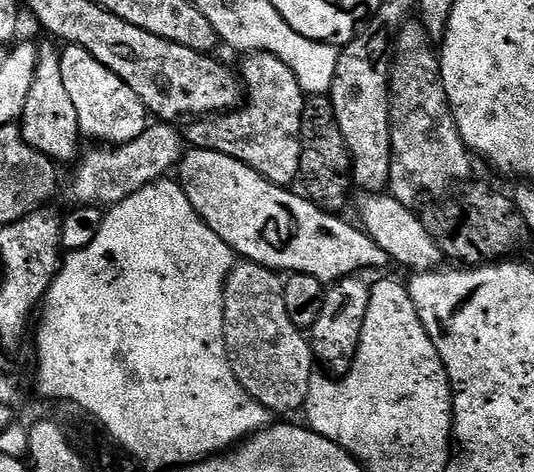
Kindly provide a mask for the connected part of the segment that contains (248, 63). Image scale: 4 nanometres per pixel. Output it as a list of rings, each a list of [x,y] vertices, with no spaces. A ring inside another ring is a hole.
[[[252,51],[245,57],[248,58],[245,59],[244,66],[238,69],[238,76],[246,90],[246,100],[231,111],[193,120],[189,124],[193,125],[188,129],[188,137],[186,133],[187,144],[191,148],[206,148],[233,156],[234,159],[241,160],[247,167],[253,168],[259,175],[264,176],[270,183],[291,186],[291,181],[300,177],[300,132],[302,111],[306,100],[304,88],[298,83],[294,71],[290,71],[290,67],[286,67],[286,63],[278,59],[278,55]]]

